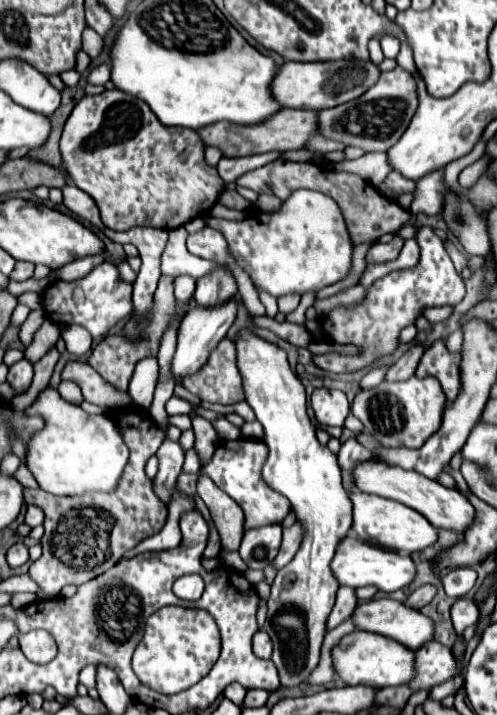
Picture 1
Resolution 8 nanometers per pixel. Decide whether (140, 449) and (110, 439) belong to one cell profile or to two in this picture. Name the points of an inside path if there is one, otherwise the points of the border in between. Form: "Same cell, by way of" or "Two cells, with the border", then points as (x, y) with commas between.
Two cells, with the border (98, 493), (111, 493), (116, 490), (130, 456), (129, 447), (125, 444), (123, 435), (120, 433), (119, 427), (116, 425), (112, 415)

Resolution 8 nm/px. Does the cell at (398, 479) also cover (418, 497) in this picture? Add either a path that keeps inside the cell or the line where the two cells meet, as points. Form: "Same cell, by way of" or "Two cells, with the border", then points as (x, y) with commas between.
Same cell, by way of (411, 485)

